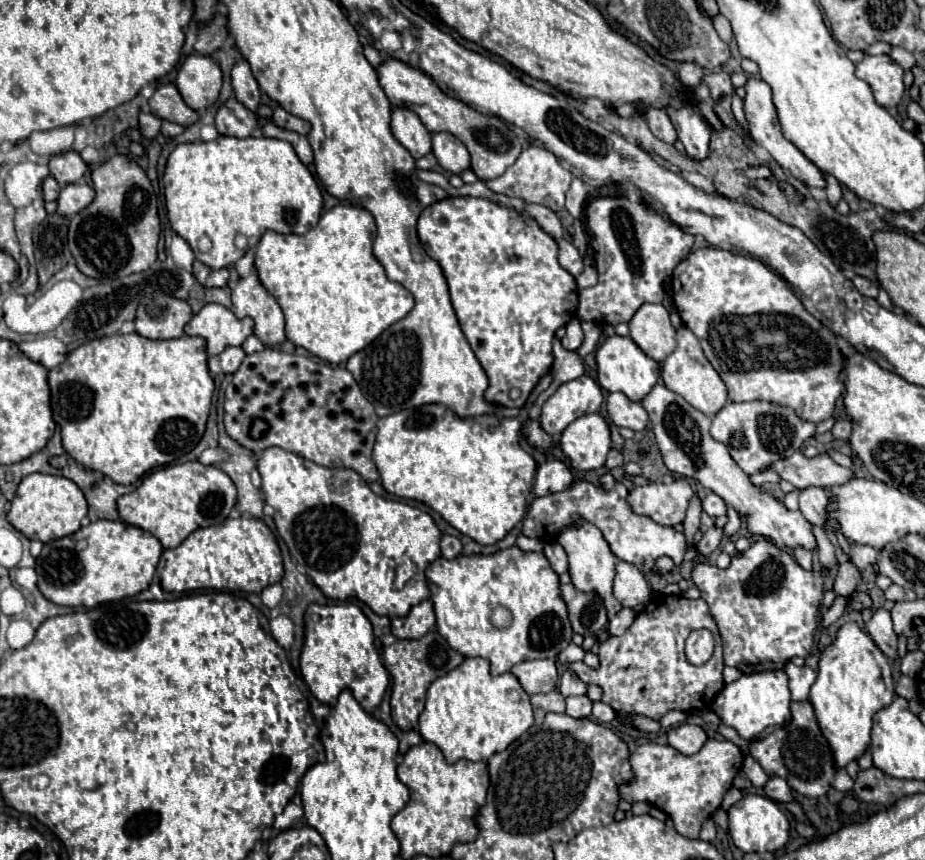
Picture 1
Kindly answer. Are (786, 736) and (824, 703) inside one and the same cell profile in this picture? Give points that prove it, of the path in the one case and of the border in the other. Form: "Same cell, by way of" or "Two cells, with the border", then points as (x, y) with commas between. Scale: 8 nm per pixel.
Two cells, with the border (808, 700), (814, 707), (819, 729), (831, 748), (835, 767), (838, 770)

